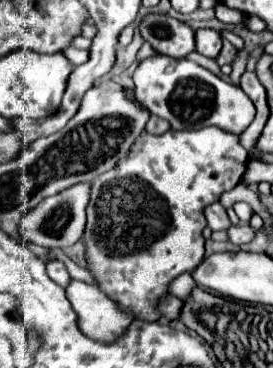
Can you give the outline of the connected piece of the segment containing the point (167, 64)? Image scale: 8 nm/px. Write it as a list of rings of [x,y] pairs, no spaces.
[[[154,54],[154,56],[150,56],[150,58],[146,58],[138,64],[138,68],[132,74],[132,80],[134,80],[134,90],[136,90],[138,102],[144,108],[148,108],[150,114],[168,120],[174,130],[198,130],[198,128],[214,124],[214,126],[220,126],[226,132],[242,134],[248,128],[248,124],[254,120],[254,112],[256,112],[254,104],[242,92],[240,86],[224,82],[222,78],[214,76],[206,68],[202,68],[196,62],[186,60],[186,58],[178,60],[178,58],[168,58],[168,56],[162,56],[162,54]]]

